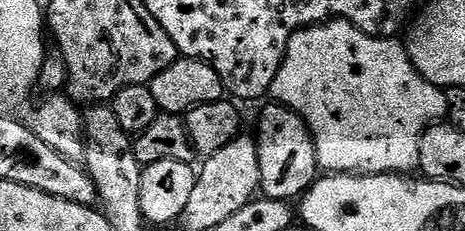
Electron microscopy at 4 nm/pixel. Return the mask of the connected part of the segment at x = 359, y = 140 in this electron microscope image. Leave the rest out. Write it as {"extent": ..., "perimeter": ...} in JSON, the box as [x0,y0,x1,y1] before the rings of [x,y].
{"extent":[269,20,447,176],"perimeter":[[[342,20],[321,22],[313,26],[304,26],[301,30],[296,30],[294,36],[289,40],[287,51],[283,57],[283,63],[273,80],[269,94],[278,105],[287,106],[290,110],[297,112],[302,118],[307,120],[307,127],[315,141],[319,169],[327,174],[354,174],[356,176],[361,174],[410,175],[412,172],[418,171],[419,153],[421,152],[419,137],[428,128],[436,125],[447,112],[446,93],[432,82],[427,82],[425,76],[421,76],[417,72],[417,68],[409,60],[407,47],[402,41],[395,38],[374,38],[368,34],[362,34],[352,22],[344,22]]]}

